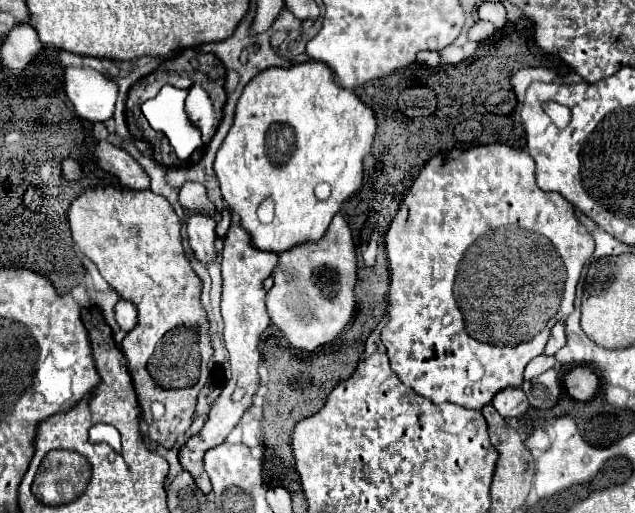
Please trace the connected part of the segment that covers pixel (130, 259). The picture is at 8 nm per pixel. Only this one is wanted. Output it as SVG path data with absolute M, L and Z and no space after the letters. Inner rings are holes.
M94 187L84 191L72 203L68 211L70 233L76 239L78 249L96 263L102 277L114 287L114 291L132 301L138 307L138 325L124 337L122 353L128 363L128 373L142 409L142 421L148 425L146 435L170 449L178 435L186 433L192 425L192 413L196 397L208 381L208 363L212 357L212 345L208 335L208 319L200 305L200 279L194 275L190 261L184 255L180 239L180 219L176 217L170 203L152 191L132 191L124 187ZM160 401L166 407L162 419L154 419L150 405Z

